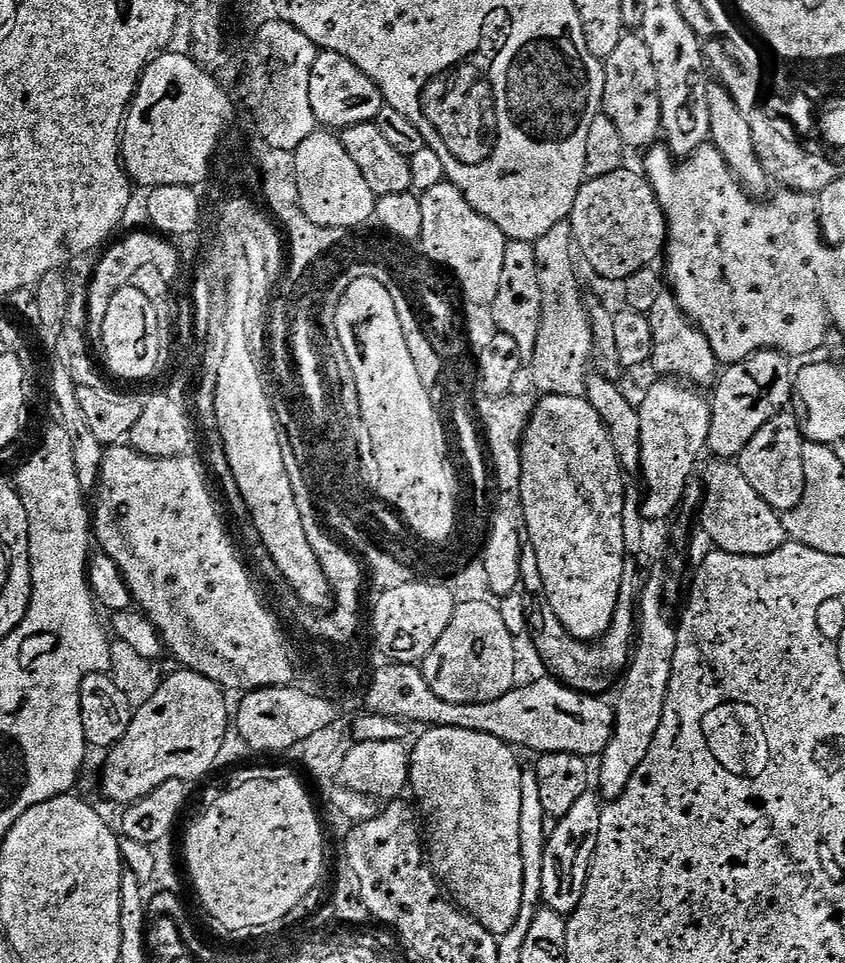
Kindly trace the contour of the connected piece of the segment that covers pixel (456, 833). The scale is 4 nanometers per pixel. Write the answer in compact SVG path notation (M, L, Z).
M429 727L425 732L428 733L417 742L416 748L414 744L410 752L410 792L416 795L415 803L421 813L432 812L432 823L430 824L436 824L436 856L440 856L440 860L444 860L444 856L448 856L448 852L452 852L452 856L448 856L448 860L452 860L452 864L456 864L456 868L452 868L452 872L448 872L448 876L452 876L452 888L456 888L456 892L460 892L460 884L464 884L464 904L468 904L464 911L467 912L469 908L472 908L469 916L473 916L492 936L505 938L504 936L510 935L515 930L516 923L520 920L520 911L524 908L524 891L526 891L522 862L522 838L520 837L522 764L516 761L516 756L512 753L513 749L509 745L502 743L501 740L490 734L478 734L474 730L434 727Z

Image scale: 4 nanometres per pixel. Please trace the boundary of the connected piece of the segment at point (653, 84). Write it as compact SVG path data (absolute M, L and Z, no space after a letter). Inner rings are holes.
M626 34L618 42L614 54L603 60L604 73L606 74L606 90L602 94L602 115L614 122L618 135L621 136L625 149L640 148L647 150L661 139L662 129L662 102L658 94L658 73L654 70L654 58L650 58L650 50L646 46L643 36L639 34Z

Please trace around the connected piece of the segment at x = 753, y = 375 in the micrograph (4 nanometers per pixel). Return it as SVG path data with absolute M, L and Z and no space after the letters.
M769 350L767 352L756 352L748 360L743 360L740 364L733 364L723 369L714 388L716 397L713 395L710 400L712 421L708 435L707 451L709 453L713 452L716 458L724 462L735 461L744 452L744 447L758 434L758 430L762 430L762 426L766 426L766 422L770 422L774 417L781 415L787 409L784 407L791 400L793 403L794 393L798 388L798 372L795 367L792 369L792 364L793 361L784 353Z

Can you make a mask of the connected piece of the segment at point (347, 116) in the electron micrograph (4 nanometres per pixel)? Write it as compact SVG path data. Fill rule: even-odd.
M325 51L319 53L310 76L310 104L317 125L328 130L343 130L379 121L380 111L386 108L385 98L378 85L366 74L362 74L354 62L337 52Z

